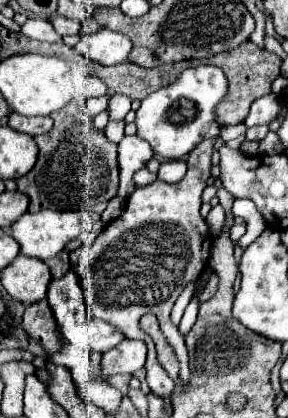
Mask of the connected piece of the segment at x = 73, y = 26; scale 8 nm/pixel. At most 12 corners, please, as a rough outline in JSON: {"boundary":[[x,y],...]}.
{"boundary":[[56,17],[52,23],[60,35],[76,35],[80,21]]}

